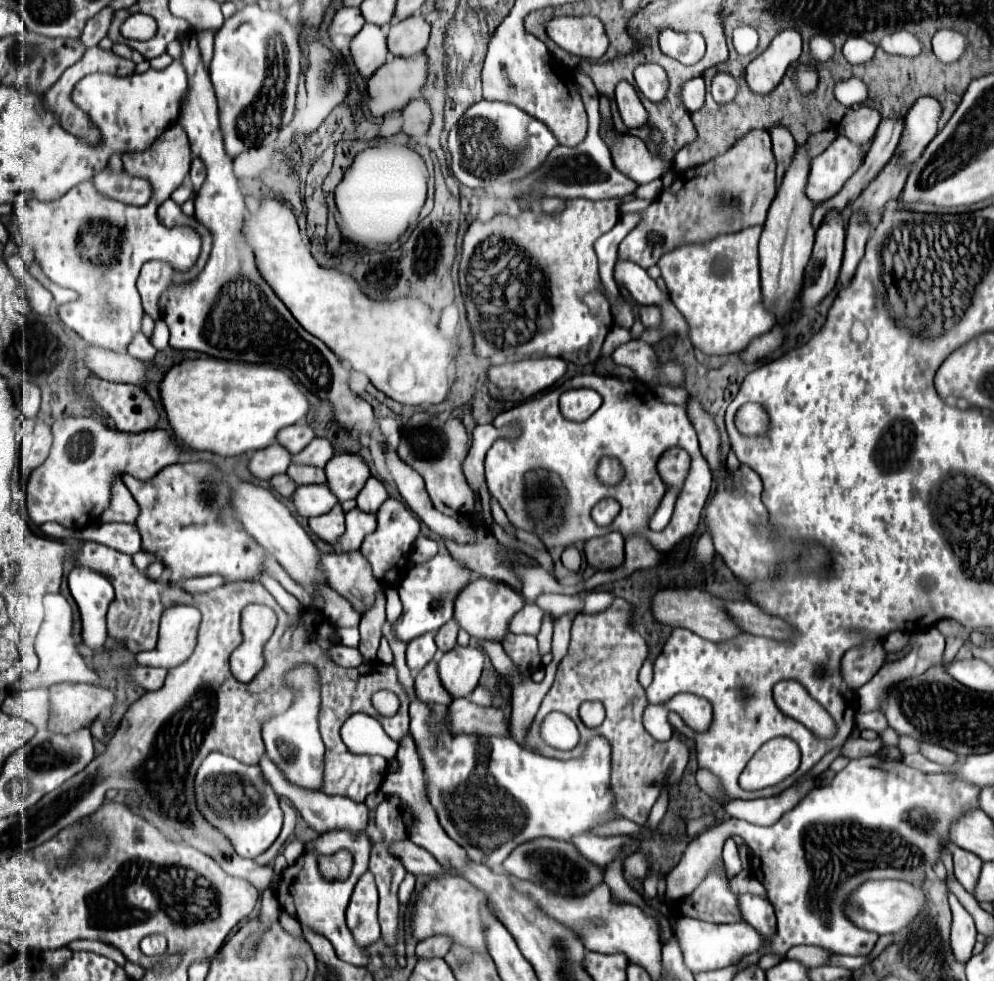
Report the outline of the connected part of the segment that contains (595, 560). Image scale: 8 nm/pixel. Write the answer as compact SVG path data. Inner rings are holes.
M608 533L604 537L590 539L586 543L588 565L602 569L614 569L624 561L624 543L620 533Z

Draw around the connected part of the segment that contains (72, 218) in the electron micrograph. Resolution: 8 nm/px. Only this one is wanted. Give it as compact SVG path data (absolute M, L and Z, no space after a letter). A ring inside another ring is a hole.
M174 123L170 125L156 141L154 141L154 183L152 183L152 199L146 205L146 209L142 207L132 207L132 205L124 205L120 201L108 199L106 195L100 195L94 187L92 181L82 181L76 187L72 187L66 195L62 195L60 199L54 201L38 201L38 199L28 199L26 205L32 209L32 225L30 225L30 243L34 247L36 253L36 261L40 263L40 269L44 271L44 275L68 289L78 291L80 299L78 299L78 313L58 313L60 321L76 331L86 343L96 345L96 347L104 347L110 351L124 351L128 349L128 345L132 343L132 339L140 333L142 327L142 303L140 297L136 295L136 279L140 273L142 263L156 259L156 261L166 261L174 271L186 273L198 259L200 255L200 235L194 229L186 226L164 227L158 221L158 207L170 197L170 193L182 185L184 177L190 171L190 143L186 137L186 131ZM84 227L90 227L90 255L84 255L84 249L78 243L78 235ZM102 305L112 305L112 309L116 311L116 317L112 319L104 319L100 317L100 309Z

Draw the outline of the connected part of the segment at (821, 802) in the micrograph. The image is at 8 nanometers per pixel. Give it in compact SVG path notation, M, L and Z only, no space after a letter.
M860 757L852 759L840 773L836 773L833 787L817 786L806 795L800 805L792 811L784 813L780 821L770 827L752 825L742 819L728 819L726 823L714 825L712 829L694 837L680 859L680 863L666 875L666 897L671 902L677 902L706 877L706 871L722 860L724 841L728 837L744 837L744 841L752 849L752 873L766 887L768 899L774 905L778 931L770 939L770 953L784 955L794 945L816 945L828 949L836 955L860 955L866 957L878 935L870 931L862 931L854 927L848 919L844 919L842 903L850 895L852 887L868 879L908 879L910 883L924 881L926 873L932 869L936 859L940 857L940 843L948 837L950 823L964 811L974 807L978 787L954 779L944 773L922 773L904 765L902 761L886 763L876 757Z

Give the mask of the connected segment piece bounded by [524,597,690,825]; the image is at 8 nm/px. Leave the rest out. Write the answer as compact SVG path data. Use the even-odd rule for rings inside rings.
M616 597L612 607L602 613L578 613L572 621L572 641L568 655L560 661L556 679L546 693L526 735L526 749L554 759L578 757L592 735L604 735L612 745L612 789L616 791L618 813L638 825L648 821L650 809L664 787L678 785L684 767L690 759L688 745L674 735L668 741L656 741L642 725L642 711L646 709L646 695L638 683L638 671L648 655L646 639L632 627L634 607L622 597ZM584 701L600 701L606 709L602 725L590 729L582 723L578 709ZM550 711L566 713L580 731L580 743L572 751L558 751L540 739L540 723Z

